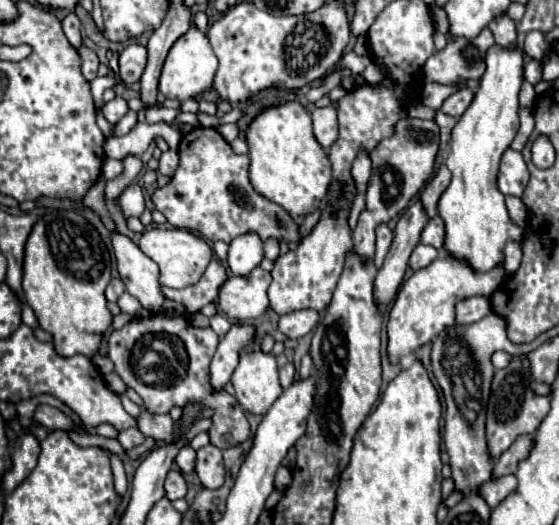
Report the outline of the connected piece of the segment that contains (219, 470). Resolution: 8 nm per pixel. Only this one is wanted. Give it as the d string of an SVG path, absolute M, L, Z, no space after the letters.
M207 445L197 451L195 473L199 475L203 487L207 489L217 489L223 485L223 479L225 479L223 455L215 445Z

